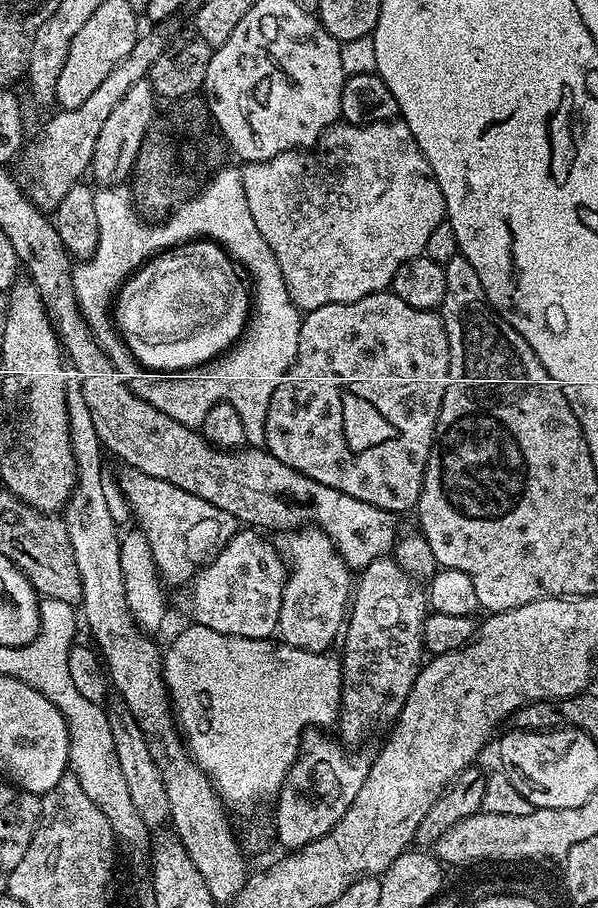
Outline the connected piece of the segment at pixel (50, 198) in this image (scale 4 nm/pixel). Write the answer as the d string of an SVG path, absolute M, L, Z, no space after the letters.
M175 19L162 20L152 26L149 32L141 31L134 42L134 50L130 50L130 54L126 54L126 58L122 58L122 62L118 62L118 66L114 66L110 74L106 74L106 82L102 82L102 86L98 86L98 90L94 90L90 98L86 98L82 106L56 110L45 122L44 133L33 144L31 141L27 145L26 155L23 157L23 179L26 181L26 191L37 208L54 210L58 202L66 198L70 186L85 179L86 173L92 167L94 146L98 143L98 133L106 123L106 117L114 111L114 106L118 106L118 101L130 91L134 82L147 77L150 66L158 62L162 50L166 50L166 46L171 44L177 35L176 23Z

